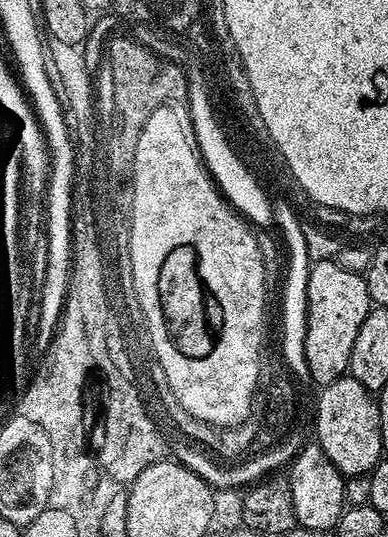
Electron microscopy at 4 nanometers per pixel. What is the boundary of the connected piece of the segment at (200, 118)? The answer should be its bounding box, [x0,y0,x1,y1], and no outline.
[187,73,274,227]

